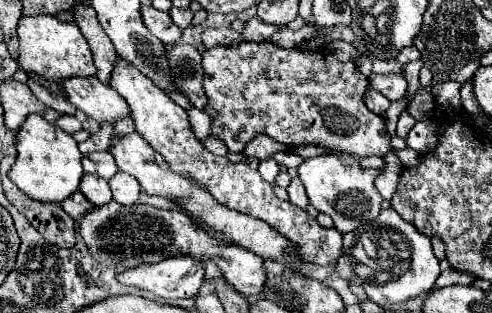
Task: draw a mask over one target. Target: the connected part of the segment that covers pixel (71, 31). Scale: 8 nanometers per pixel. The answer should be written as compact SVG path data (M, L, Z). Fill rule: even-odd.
M21 16L19 24L17 24L17 36L19 36L19 64L23 70L33 72L43 76L45 80L51 82L61 82L65 78L73 78L73 76L95 76L95 64L93 64L93 56L89 50L89 44L85 40L85 36L81 34L81 30L73 24L73 22L61 22L55 16Z

